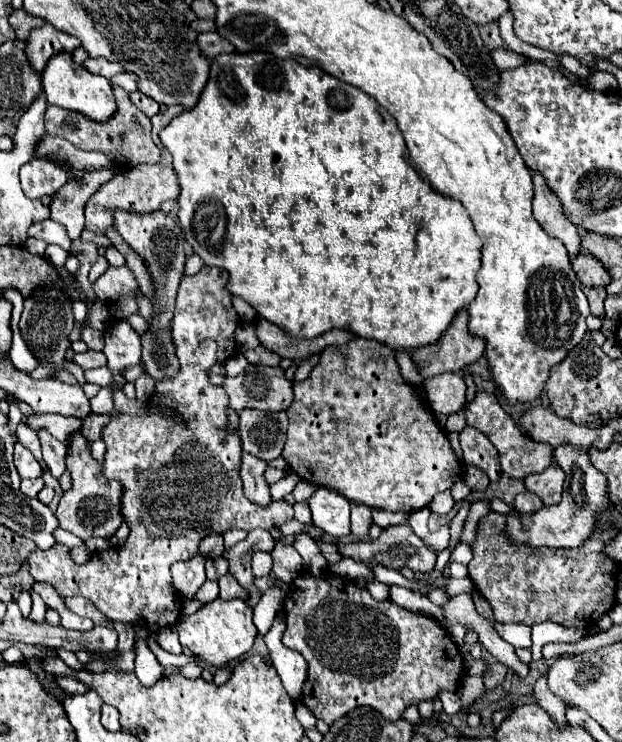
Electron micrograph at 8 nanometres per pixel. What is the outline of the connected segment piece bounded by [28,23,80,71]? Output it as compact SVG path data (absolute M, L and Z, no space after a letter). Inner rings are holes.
M46 23L40 29L34 29L28 37L28 57L32 57L32 65L36 69L44 69L48 59L62 51L74 51L80 47L80 39L58 31L54 25Z

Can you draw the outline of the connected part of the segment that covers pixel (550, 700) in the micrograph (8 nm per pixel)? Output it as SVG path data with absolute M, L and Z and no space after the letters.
M546 673L536 681L536 687L534 687L534 697L536 697L536 703L546 711L550 713L558 723L566 723L566 713L564 713L564 703L560 701L558 695L552 695L548 691L548 685L546 685Z

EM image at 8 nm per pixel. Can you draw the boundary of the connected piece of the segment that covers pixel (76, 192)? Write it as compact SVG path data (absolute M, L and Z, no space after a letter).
M92 173L78 181L70 179L56 195L50 197L50 219L64 223L70 239L78 239L84 231L86 201L108 179L108 173Z

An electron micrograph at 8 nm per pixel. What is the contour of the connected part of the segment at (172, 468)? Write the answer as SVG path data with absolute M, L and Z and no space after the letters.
M202 267L192 277L182 277L176 299L176 313L172 321L172 337L176 345L176 355L180 359L180 375L172 381L158 381L156 393L160 401L150 399L154 405L174 407L186 419L188 427L182 423L174 423L162 419L160 415L112 415L112 421L104 427L102 439L106 441L106 459L102 463L104 475L108 479L118 479L124 483L124 519L130 525L130 537L118 549L108 549L104 553L94 553L84 565L74 563L70 549L64 545L54 545L48 551L36 549L28 557L30 575L38 583L48 583L56 589L62 599L80 595L92 601L108 619L134 623L136 619L144 619L150 631L160 631L162 627L170 627L180 617L180 597L172 589L170 565L174 561L184 561L198 553L198 543L208 533L226 533L230 529L242 529L250 533L252 529L280 527L294 519L294 509L286 501L274 501L268 509L256 509L246 497L240 481L240 457L242 445L240 437L232 437L232 433L224 433L224 407L228 407L228 397L224 397L220 387L214 387L208 381L206 369L214 363L224 363L228 357L236 353L234 331L238 327L238 313L232 307L232 293L228 291L228 271L220 267Z

